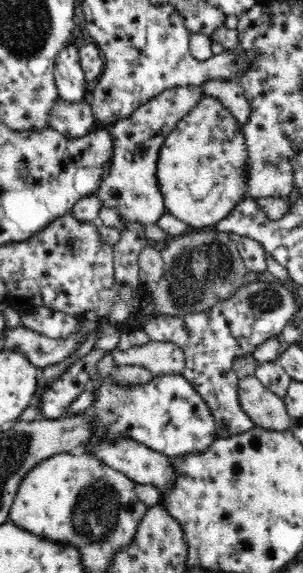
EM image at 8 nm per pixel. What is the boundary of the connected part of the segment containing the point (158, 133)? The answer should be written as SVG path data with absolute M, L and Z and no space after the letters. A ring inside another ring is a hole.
M194 84L164 90L138 106L127 118L116 121L110 127L113 145L110 175L106 177L106 181L101 181L97 189L104 206L120 207L128 220L140 222L141 225L155 225L165 209L156 174L160 147L176 124L192 111L203 94L201 86Z

